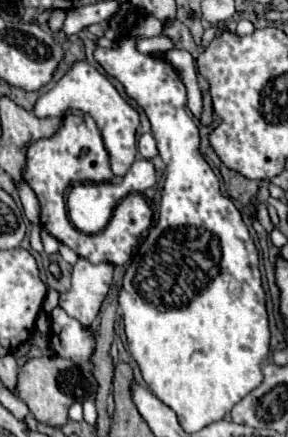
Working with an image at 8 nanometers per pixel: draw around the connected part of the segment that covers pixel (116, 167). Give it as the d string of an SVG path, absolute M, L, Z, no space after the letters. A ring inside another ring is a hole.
M86 61L74 63L74 67L56 83L56 87L38 99L34 113L36 117L62 117L62 109L80 109L96 121L104 137L104 147L110 155L110 169L114 175L122 177L136 157L136 131L140 127L140 115L116 91L108 77L104 77L96 67Z

